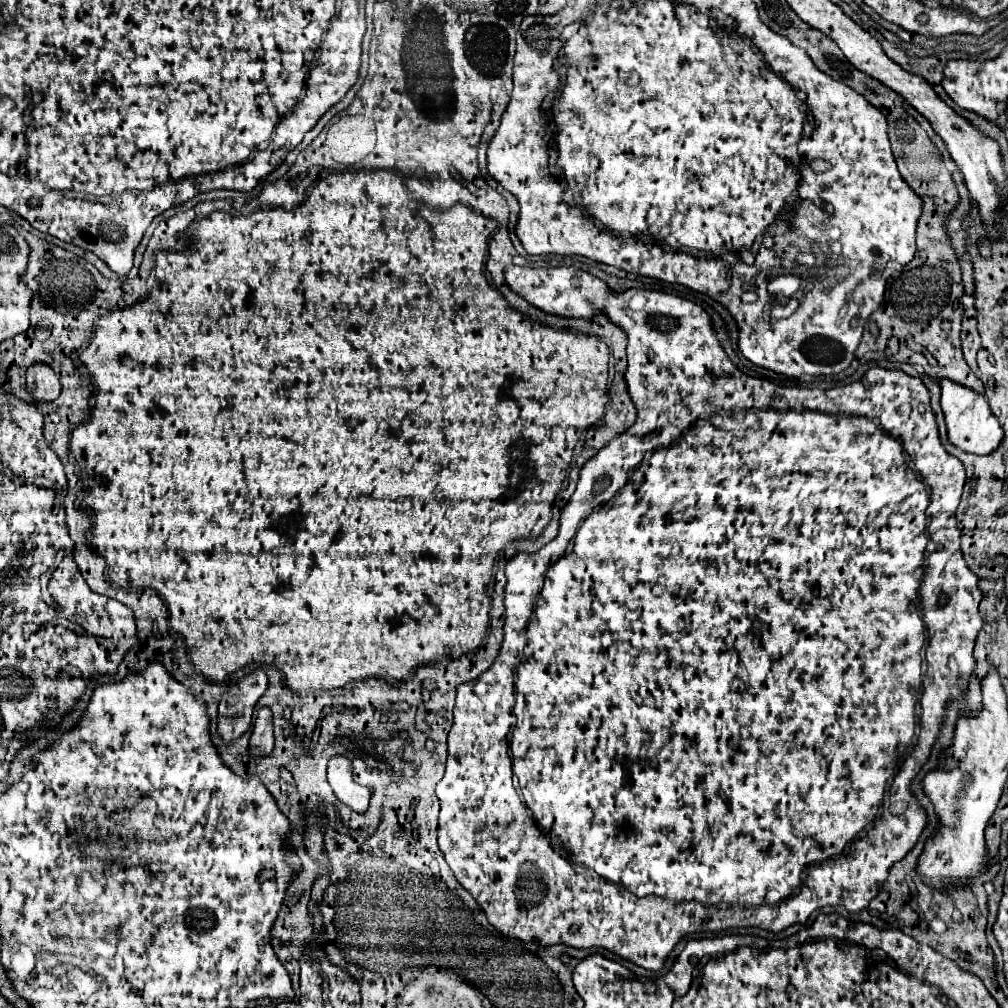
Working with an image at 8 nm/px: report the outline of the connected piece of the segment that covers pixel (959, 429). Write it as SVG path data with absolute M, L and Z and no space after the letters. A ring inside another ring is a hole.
M936 378L936 382L940 384L940 390L942 390L940 404L942 404L942 412L946 418L948 440L964 452L972 452L972 454L994 452L1002 440L1002 428L1000 428L996 416L992 414L988 400L982 394L972 392L972 388L956 384L948 378Z

